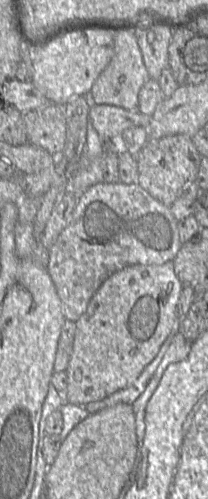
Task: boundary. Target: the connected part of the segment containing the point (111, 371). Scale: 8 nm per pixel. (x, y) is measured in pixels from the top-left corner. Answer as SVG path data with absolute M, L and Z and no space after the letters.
M173 261L161 265L130 265L111 274L94 293L86 311L76 322L73 348L65 371L68 386L64 401L77 406L86 405L130 386L156 357L180 321L178 302L182 289L183 285L174 272Z

